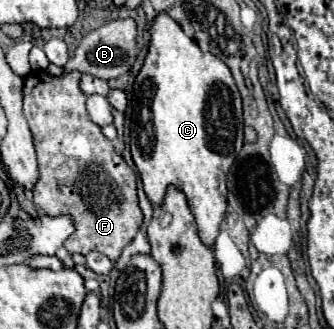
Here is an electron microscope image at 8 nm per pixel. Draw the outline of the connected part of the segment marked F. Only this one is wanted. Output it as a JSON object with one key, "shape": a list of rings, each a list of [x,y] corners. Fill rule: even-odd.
{"shape":[[[35,70],[25,76],[23,114],[33,132],[39,172],[41,172],[39,182],[33,190],[33,196],[35,196],[35,204],[43,210],[43,214],[69,216],[73,220],[75,232],[63,242],[69,254],[75,254],[75,252],[87,254],[91,250],[97,250],[107,258],[117,260],[121,250],[135,238],[143,222],[143,214],[137,204],[135,172],[127,166],[123,156],[113,150],[111,142],[103,136],[101,128],[95,122],[91,122],[85,110],[87,96],[81,92],[79,80],[81,80],[81,72],[77,70],[63,76],[51,76],[47,70],[41,70],[41,72]]]}

